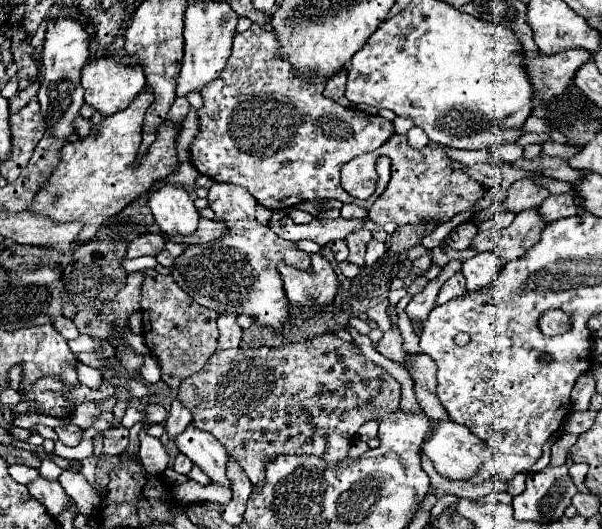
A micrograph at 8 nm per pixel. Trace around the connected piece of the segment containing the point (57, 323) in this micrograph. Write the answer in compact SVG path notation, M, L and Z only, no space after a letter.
M58 317L58 319L54 319L52 321L52 325L58 329L58 333L62 335L62 337L66 337L66 339L76 339L80 333L78 333L78 329L76 329L76 325L74 325L74 321L72 319L68 319L68 317Z

